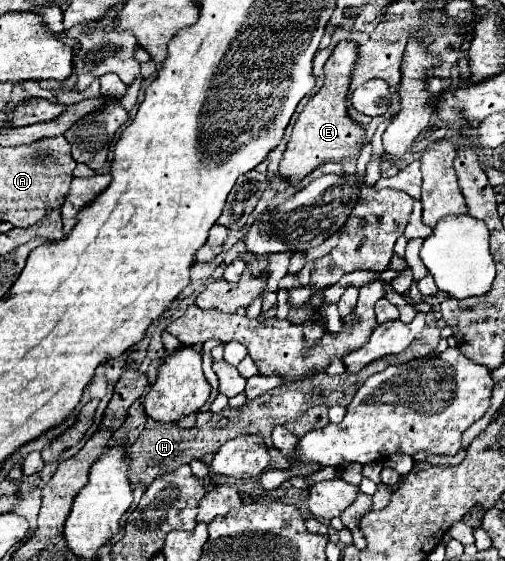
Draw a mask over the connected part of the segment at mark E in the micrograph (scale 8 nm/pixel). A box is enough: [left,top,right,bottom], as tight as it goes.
[279,41,365,183]

